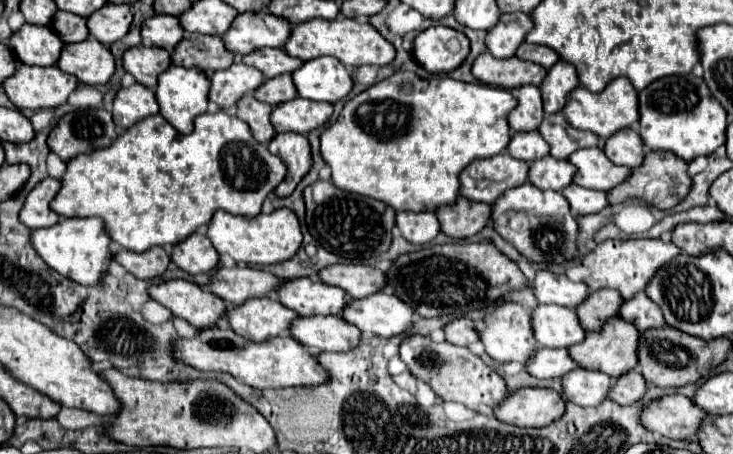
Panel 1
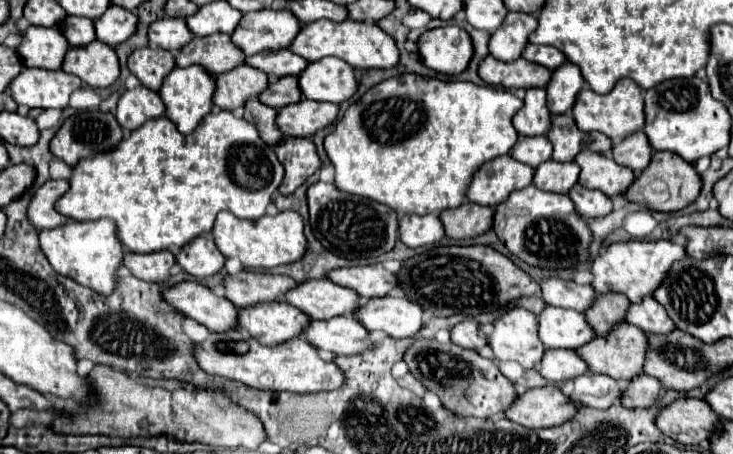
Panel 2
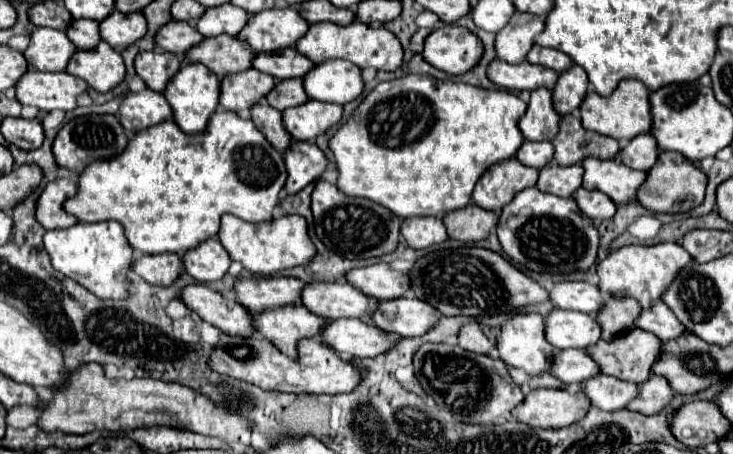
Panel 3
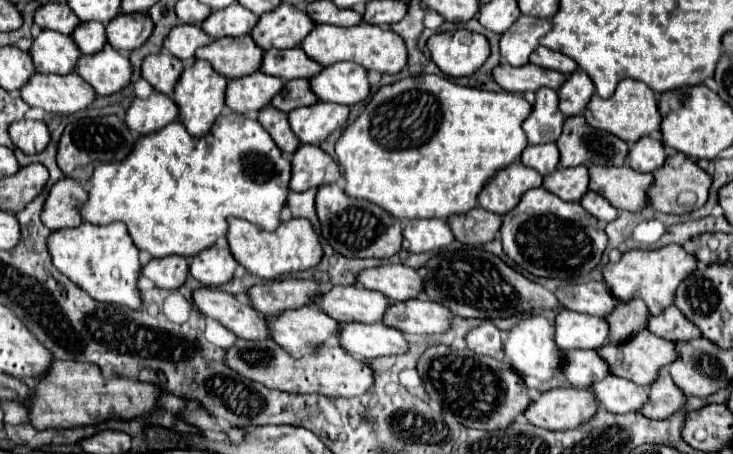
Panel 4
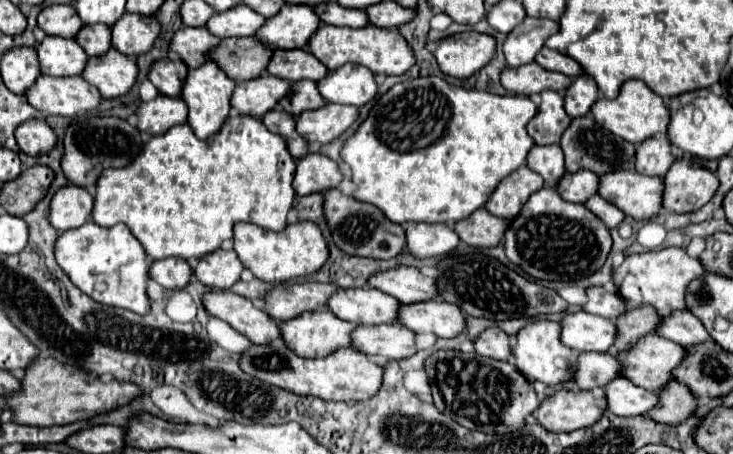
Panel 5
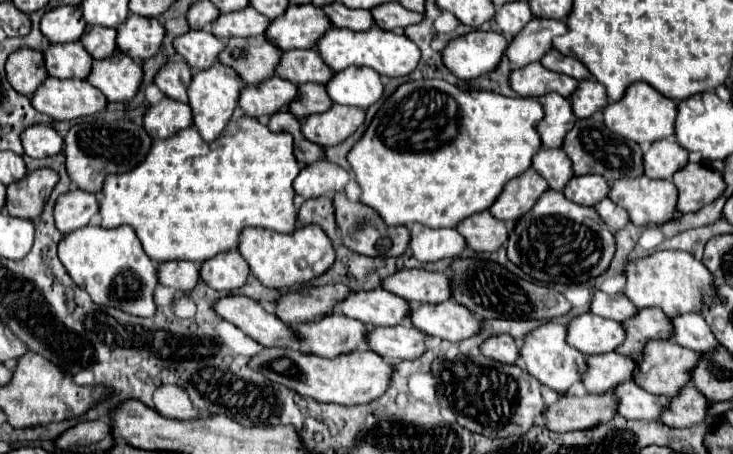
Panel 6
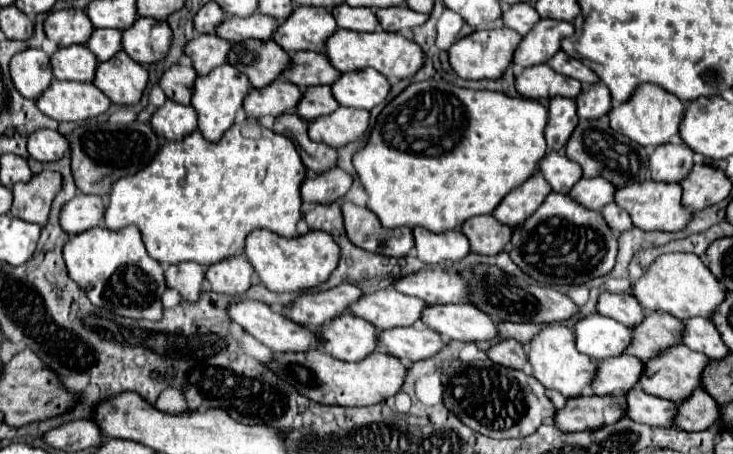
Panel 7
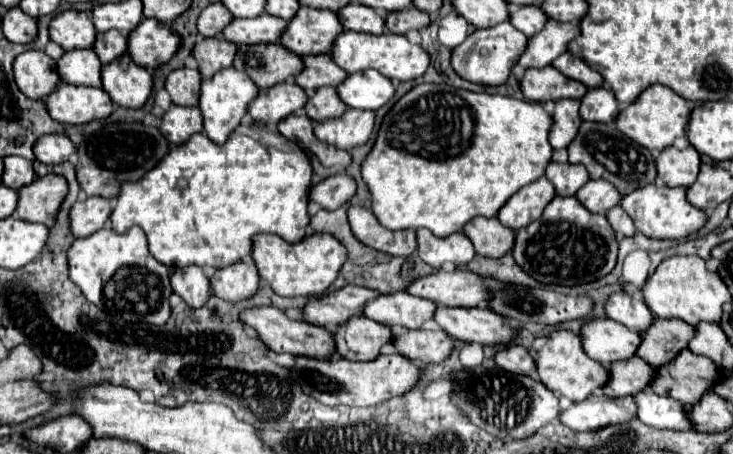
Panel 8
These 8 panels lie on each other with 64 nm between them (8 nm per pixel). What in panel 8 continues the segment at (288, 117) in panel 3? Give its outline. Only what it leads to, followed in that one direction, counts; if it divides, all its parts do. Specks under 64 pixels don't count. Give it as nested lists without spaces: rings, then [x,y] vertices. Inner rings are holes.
[[[348,108],[340,120],[326,120],[316,124],[314,134],[338,150],[352,150],[366,144],[374,134],[376,114],[370,110]]]

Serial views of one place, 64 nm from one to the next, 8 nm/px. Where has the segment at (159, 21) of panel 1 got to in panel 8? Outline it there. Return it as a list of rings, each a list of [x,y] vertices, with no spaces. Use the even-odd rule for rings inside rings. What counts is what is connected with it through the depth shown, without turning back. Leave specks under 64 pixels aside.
[[[204,38],[194,46],[194,58],[200,64],[200,74],[204,80],[210,80],[216,72],[230,68],[236,56],[234,42],[226,38]]]

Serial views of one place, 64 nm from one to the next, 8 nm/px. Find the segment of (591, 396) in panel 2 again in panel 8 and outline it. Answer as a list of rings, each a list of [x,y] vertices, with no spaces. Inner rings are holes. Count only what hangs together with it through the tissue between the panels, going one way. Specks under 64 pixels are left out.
[[[650,390],[634,396],[634,400],[638,402],[638,418],[644,424],[658,430],[692,430],[692,422],[678,400],[670,396],[658,396]]]

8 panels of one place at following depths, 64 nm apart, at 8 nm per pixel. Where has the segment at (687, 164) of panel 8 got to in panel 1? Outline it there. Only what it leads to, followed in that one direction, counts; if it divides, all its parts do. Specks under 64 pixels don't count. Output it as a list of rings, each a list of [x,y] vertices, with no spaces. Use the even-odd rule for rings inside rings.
[[[620,130],[614,138],[608,138],[604,144],[606,156],[622,166],[638,168],[644,162],[644,142],[636,130]]]

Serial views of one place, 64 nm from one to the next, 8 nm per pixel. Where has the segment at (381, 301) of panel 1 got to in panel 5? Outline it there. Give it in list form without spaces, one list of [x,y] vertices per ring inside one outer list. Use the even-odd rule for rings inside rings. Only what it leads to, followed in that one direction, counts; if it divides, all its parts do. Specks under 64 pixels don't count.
[[[438,300],[402,306],[398,320],[418,334],[432,332],[440,338],[456,338],[468,328],[468,316],[458,306]]]

